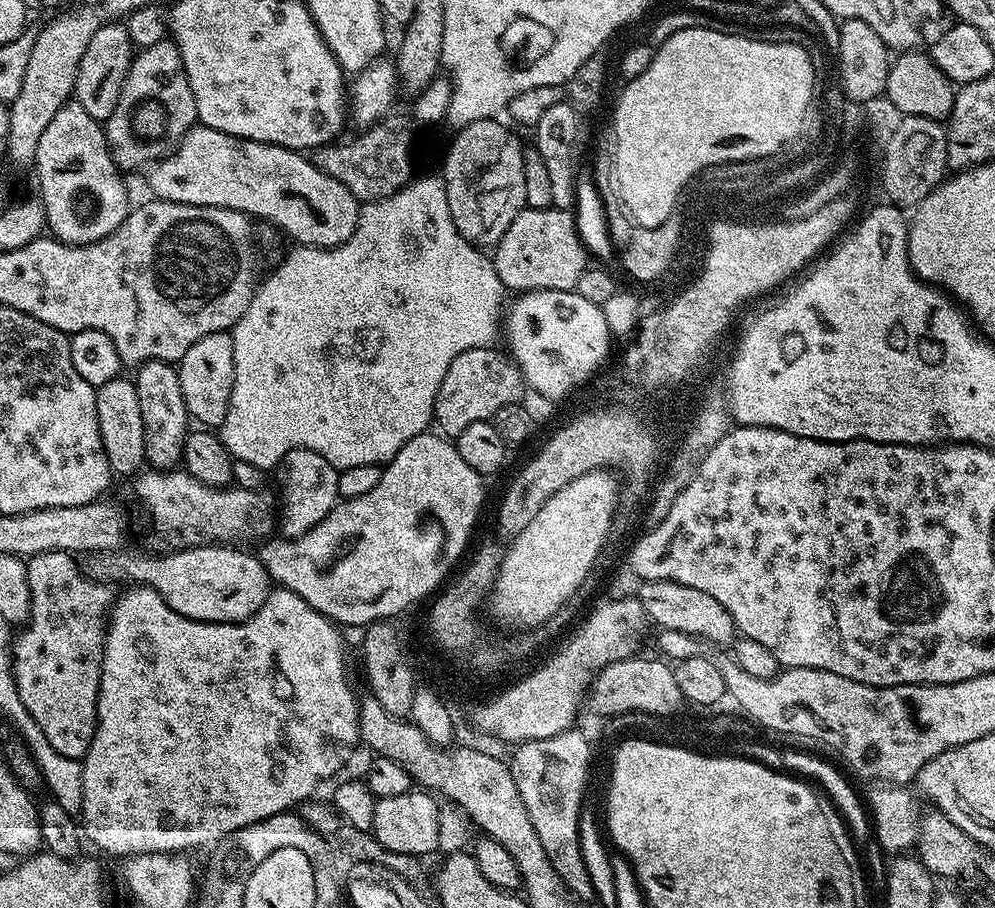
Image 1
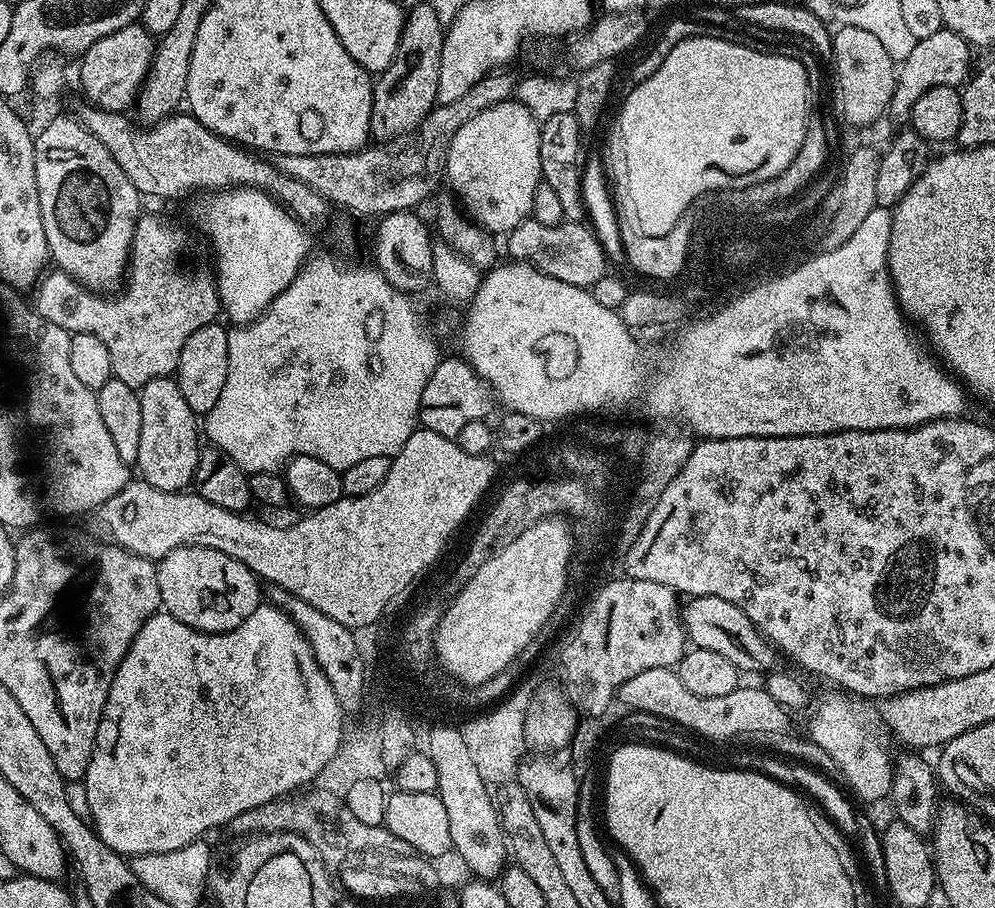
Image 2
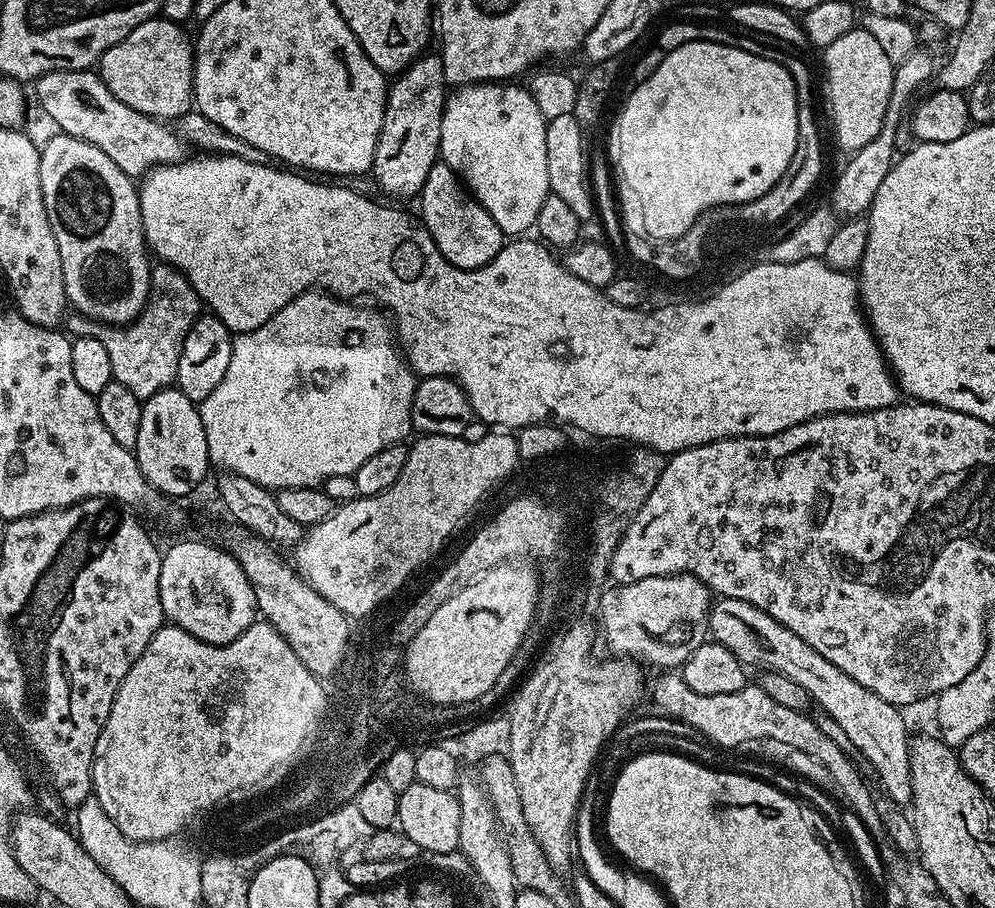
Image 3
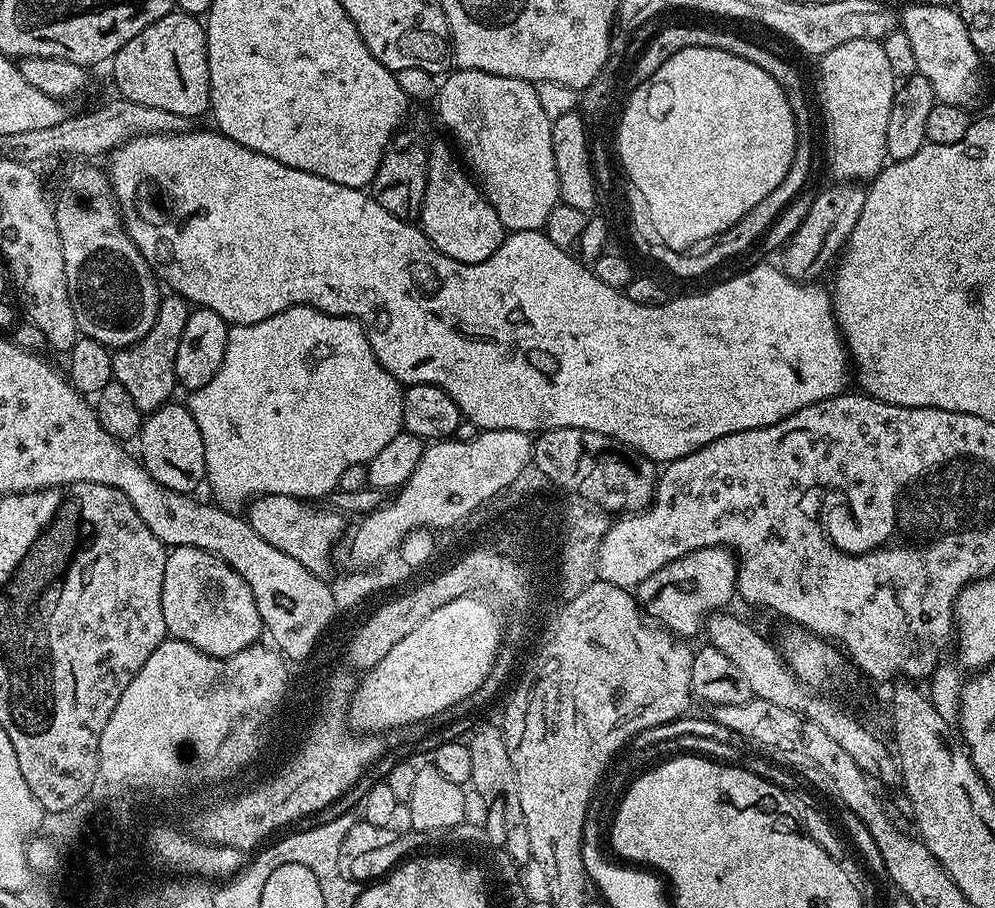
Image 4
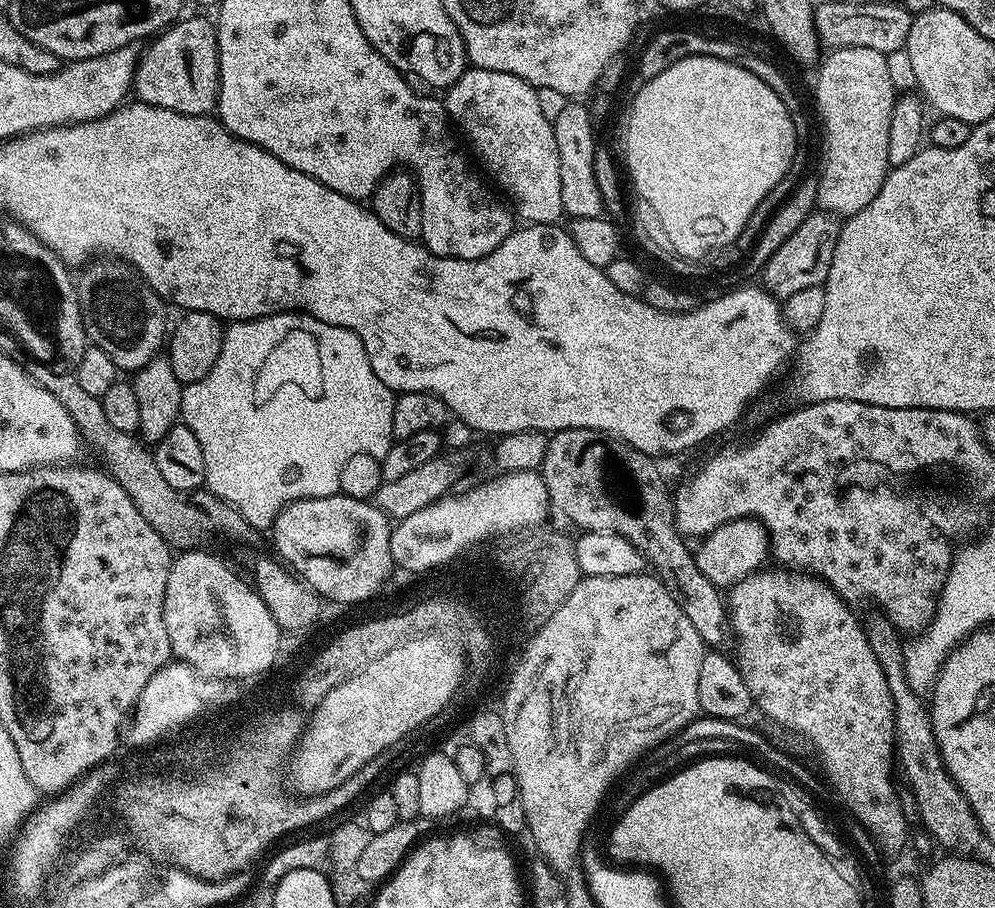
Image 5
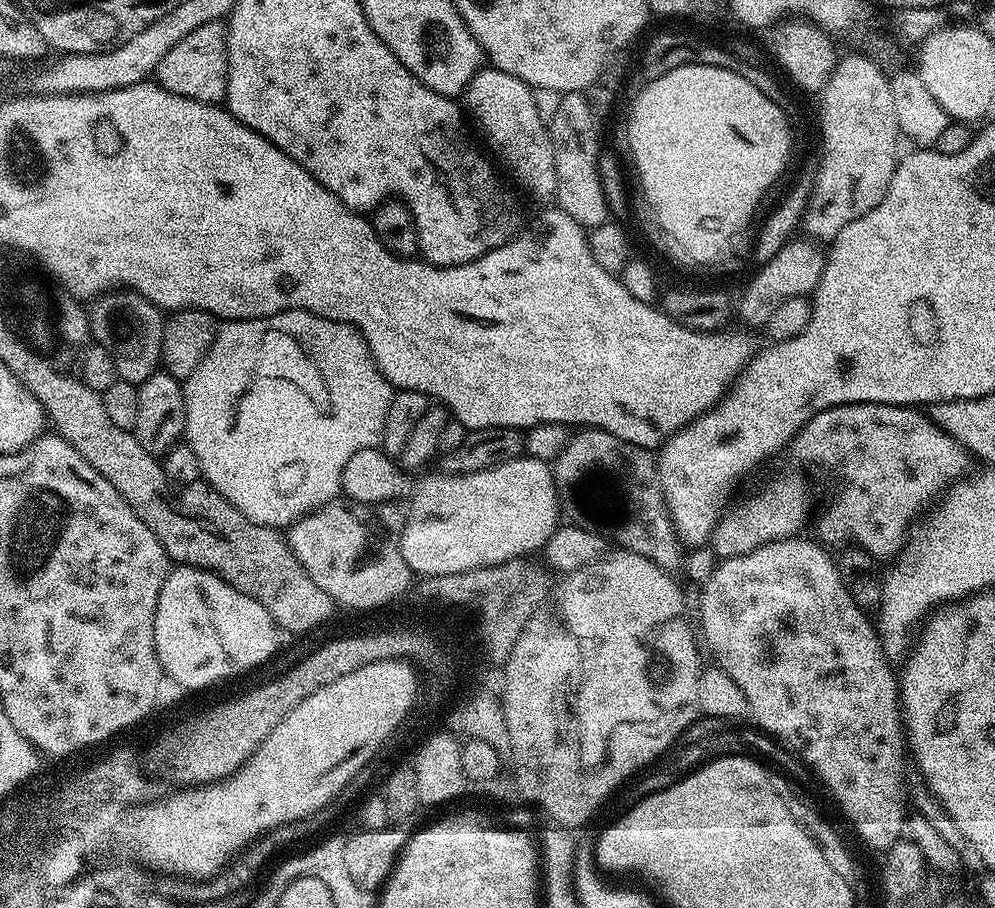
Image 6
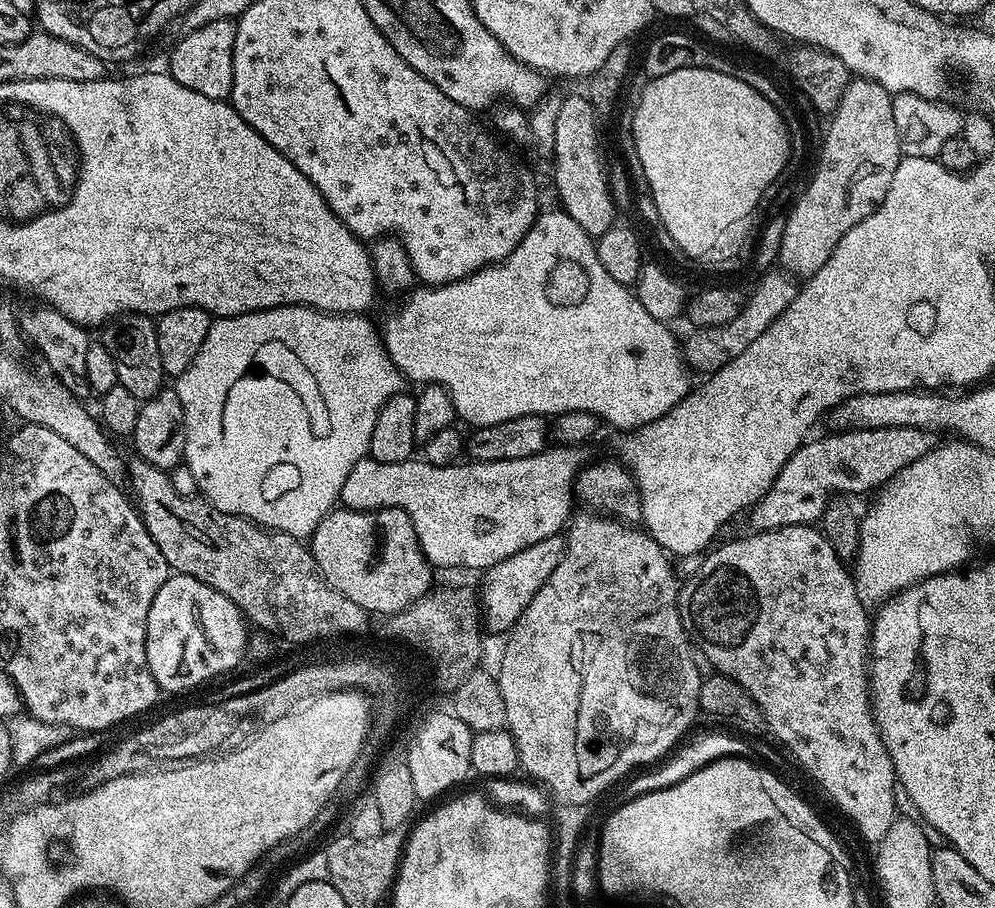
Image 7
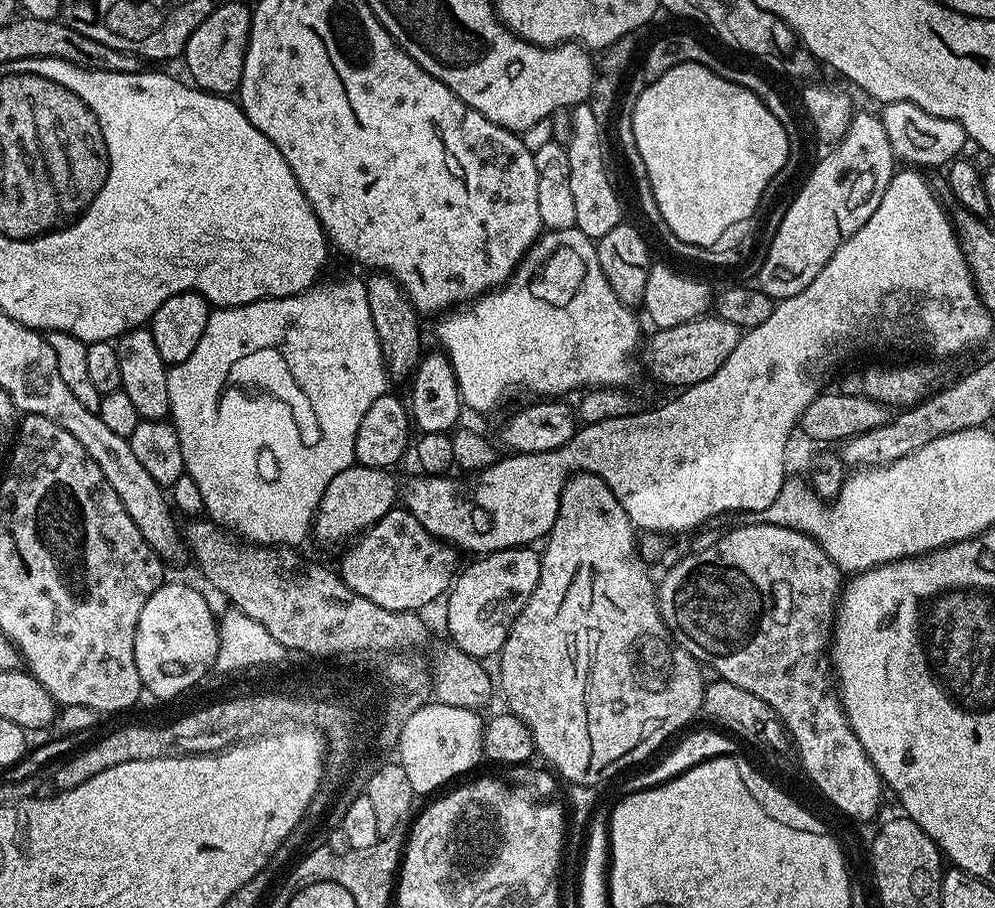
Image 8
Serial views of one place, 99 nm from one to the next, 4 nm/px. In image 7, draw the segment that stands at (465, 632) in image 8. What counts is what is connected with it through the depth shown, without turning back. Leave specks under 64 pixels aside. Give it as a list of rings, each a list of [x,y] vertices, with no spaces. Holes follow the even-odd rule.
[[[557,534],[550,538],[542,538],[542,542],[534,542],[534,546],[526,546],[526,550],[518,550],[518,554],[510,554],[502,562],[490,566],[483,573],[484,585],[478,588],[479,607],[482,609],[482,620],[492,632],[507,633],[516,619],[526,610],[530,598],[538,594],[538,590],[554,574],[554,568],[564,557],[565,537]]]

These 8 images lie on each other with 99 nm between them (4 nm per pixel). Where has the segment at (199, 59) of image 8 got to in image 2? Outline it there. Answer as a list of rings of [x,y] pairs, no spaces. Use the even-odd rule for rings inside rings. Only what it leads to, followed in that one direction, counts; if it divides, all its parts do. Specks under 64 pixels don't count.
[[[139,22],[122,26],[122,30],[106,34],[106,38],[98,38],[98,42],[86,49],[78,60],[80,84],[88,95],[87,103],[107,112],[127,113],[135,105],[146,74],[152,69],[154,53],[156,40]]]

